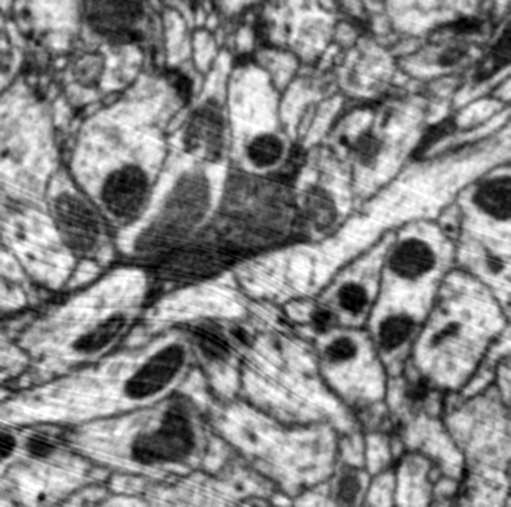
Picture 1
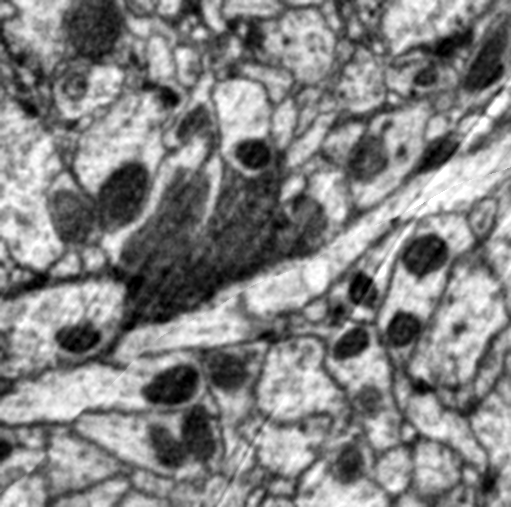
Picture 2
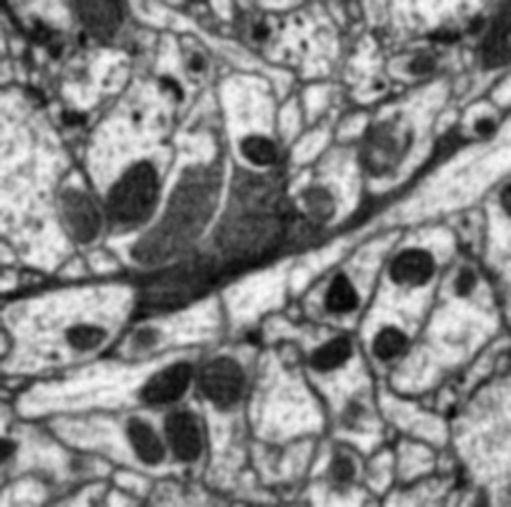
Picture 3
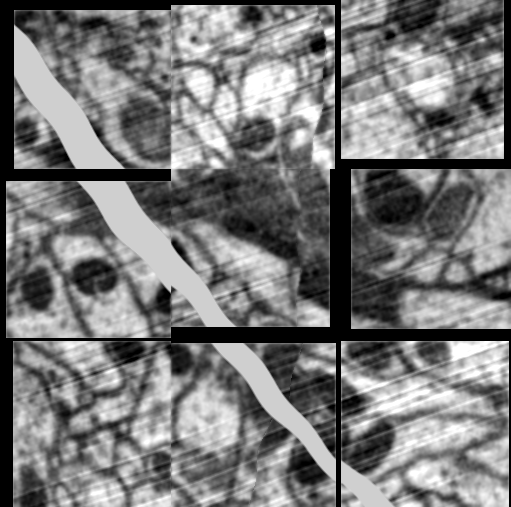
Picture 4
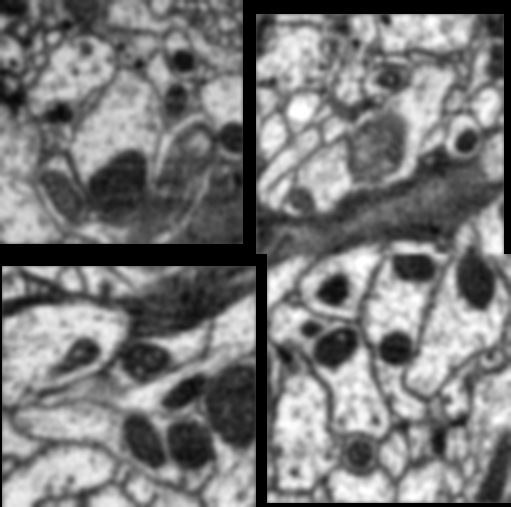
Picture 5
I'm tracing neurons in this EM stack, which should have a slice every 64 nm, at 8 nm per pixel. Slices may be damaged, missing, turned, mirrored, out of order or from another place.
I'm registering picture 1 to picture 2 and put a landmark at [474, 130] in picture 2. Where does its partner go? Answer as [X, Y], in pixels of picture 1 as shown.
[478, 115]

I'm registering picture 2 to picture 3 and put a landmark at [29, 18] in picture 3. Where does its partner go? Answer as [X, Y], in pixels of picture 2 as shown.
[19, 42]

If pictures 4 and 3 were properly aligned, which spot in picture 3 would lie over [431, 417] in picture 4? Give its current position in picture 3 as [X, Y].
[87, 409]

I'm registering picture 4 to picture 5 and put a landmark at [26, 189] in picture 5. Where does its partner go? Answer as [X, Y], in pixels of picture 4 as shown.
[490, 202]

